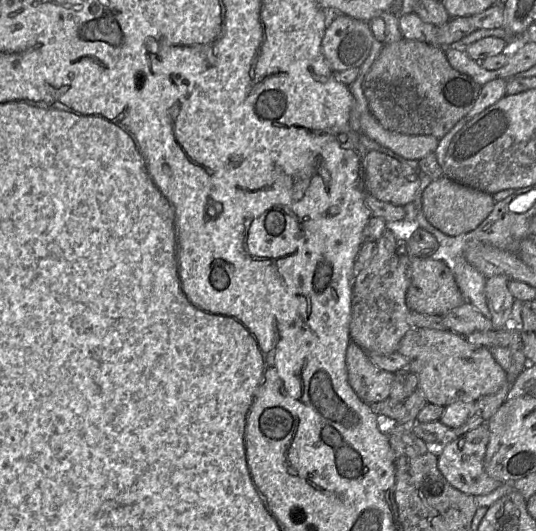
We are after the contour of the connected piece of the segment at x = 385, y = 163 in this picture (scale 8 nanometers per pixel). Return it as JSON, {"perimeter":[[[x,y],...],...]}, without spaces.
{"perimeter":[[[379,151],[365,154],[365,180],[366,195],[398,206],[413,203],[420,186],[412,167]]]}

